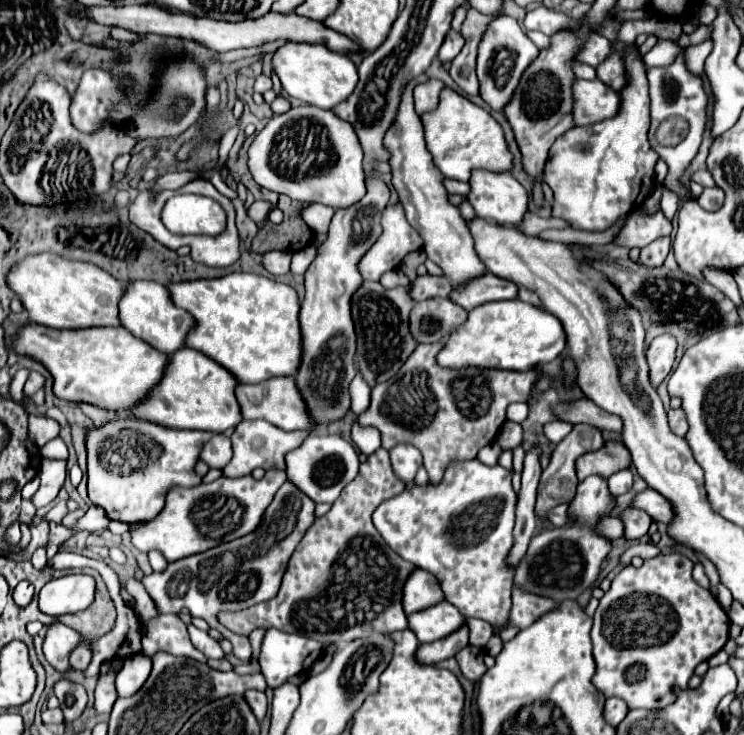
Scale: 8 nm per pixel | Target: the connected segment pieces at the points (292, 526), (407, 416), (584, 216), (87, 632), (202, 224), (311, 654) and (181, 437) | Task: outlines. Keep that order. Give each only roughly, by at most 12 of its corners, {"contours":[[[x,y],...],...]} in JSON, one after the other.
{"contours":[[[286,481],[254,533],[168,563],[142,583],[248,663],[220,611],[276,597],[316,503]],[[422,343],[358,423],[430,483],[496,439],[538,371],[438,367]],[[626,55],[616,117],[550,147],[552,217],[606,231],[638,209],[660,159],[646,67]],[[96,570],[96,601],[84,611],[58,617],[84,639],[108,633],[116,609]],[[180,194],[162,221],[172,233],[218,235],[226,213],[210,197]],[[268,629],[260,669],[276,689],[304,675],[324,645]],[[146,419],[86,429],[88,497],[108,519],[154,519],[200,483],[208,431]]]}

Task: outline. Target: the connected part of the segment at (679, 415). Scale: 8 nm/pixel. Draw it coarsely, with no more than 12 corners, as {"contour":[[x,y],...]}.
{"contour":[[668,411],[668,423],[674,435],[684,437],[688,423],[684,411]]}

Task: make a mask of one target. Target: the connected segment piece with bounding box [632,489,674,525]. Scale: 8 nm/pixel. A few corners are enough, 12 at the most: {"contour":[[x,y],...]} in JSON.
{"contour":[[654,489],[636,495],[632,505],[668,525],[674,507]]}

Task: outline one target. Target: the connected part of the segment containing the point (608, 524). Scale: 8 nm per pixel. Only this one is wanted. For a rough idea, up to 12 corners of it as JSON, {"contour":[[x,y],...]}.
{"contour":[[618,517],[600,519],[596,529],[608,539],[622,535],[622,521]]}

